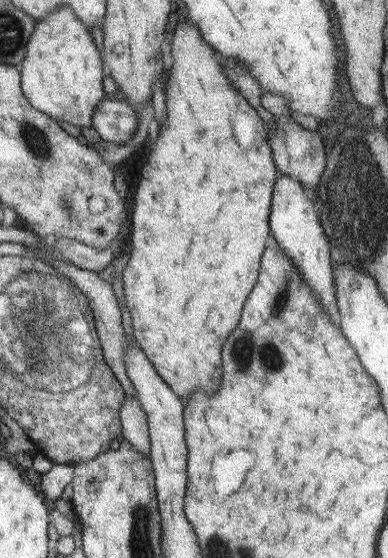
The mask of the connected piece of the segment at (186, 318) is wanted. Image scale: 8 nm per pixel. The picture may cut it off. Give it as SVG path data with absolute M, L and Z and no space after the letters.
M188 19L176 23L171 39L171 67L164 79L164 108L165 121L160 125L156 140L150 147L147 161L141 167L141 178L135 189L134 207L131 211L131 253L128 262L122 270L122 288L126 307L131 317L133 337L140 346L140 350L151 362L156 374L175 392L178 397L188 395L193 390L211 393L219 387L221 375L221 359L219 351L223 347L225 337L235 327L241 311L241 303L245 301L247 293L255 285L260 258L265 249L265 239L269 235L268 215L270 212L270 199L273 193L273 184L278 178L272 151L268 145L264 122L259 115L251 109L250 103L232 86L229 78L224 74L222 63L215 57L215 52L203 39L197 26L189 24Z

